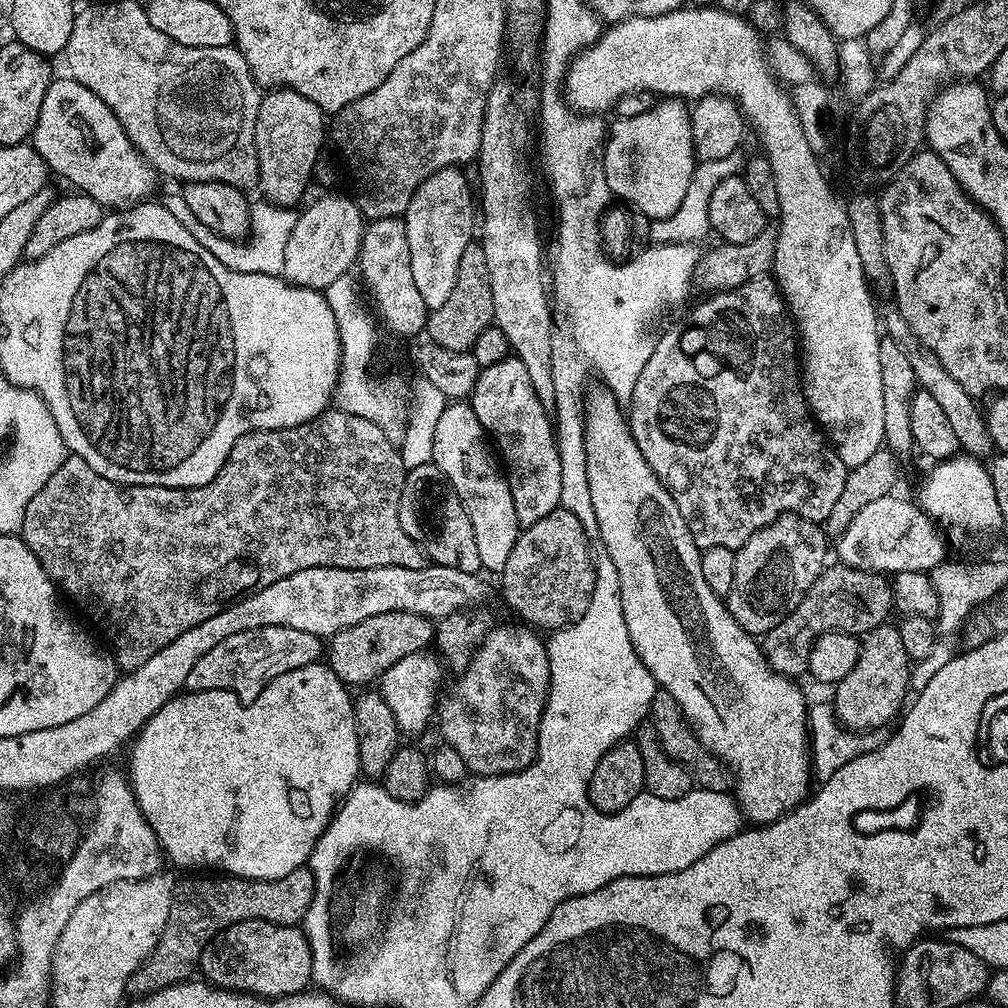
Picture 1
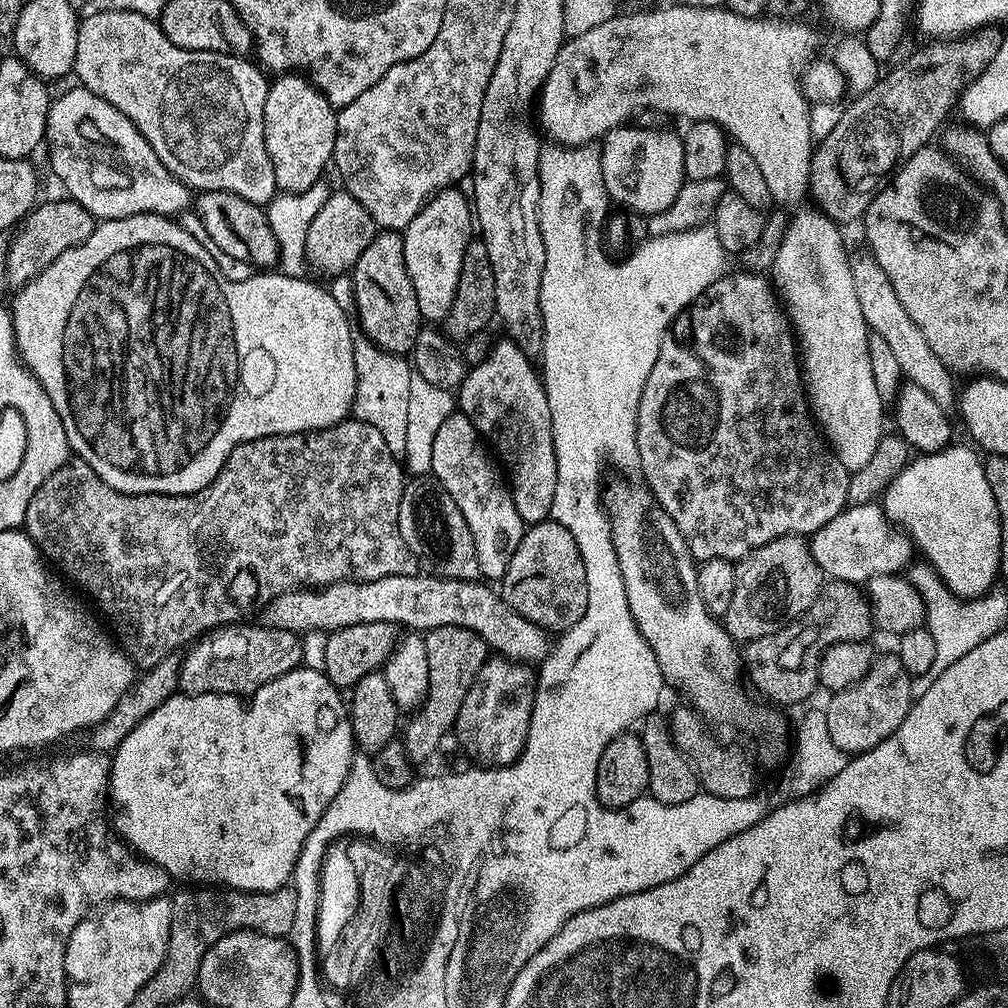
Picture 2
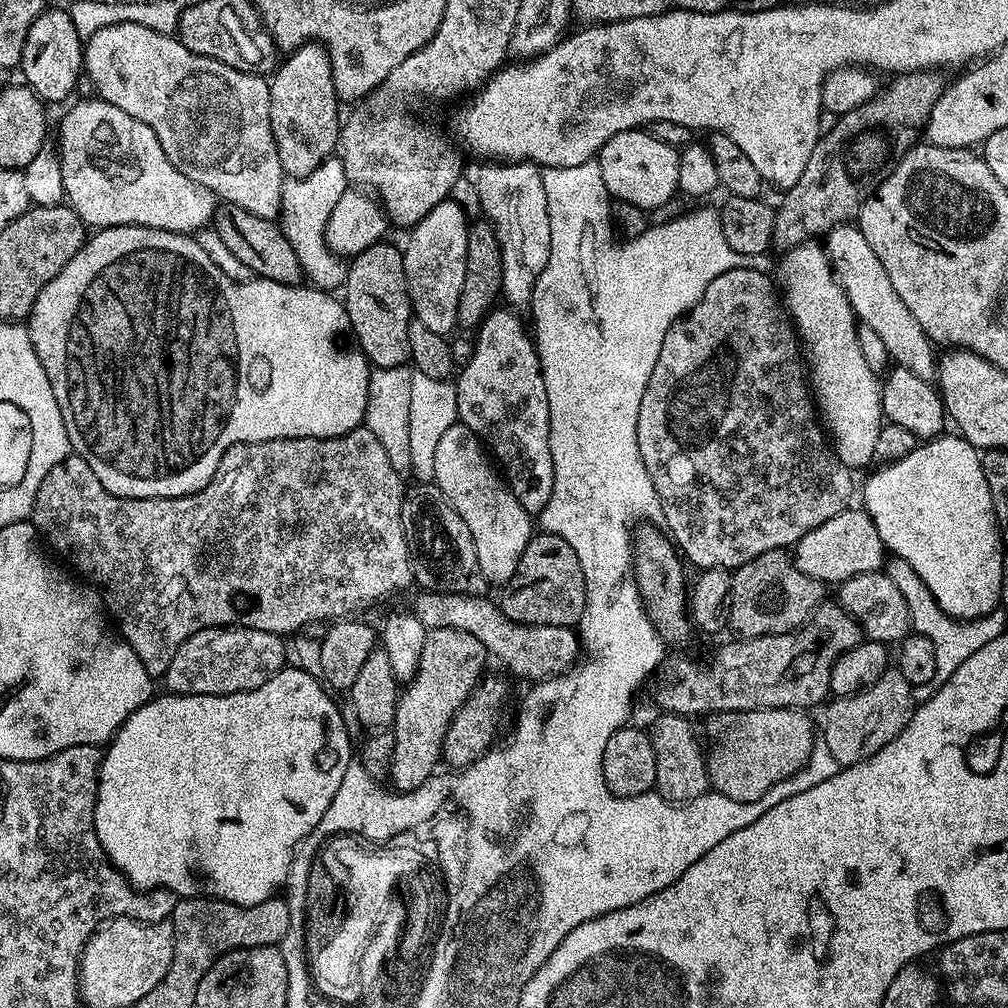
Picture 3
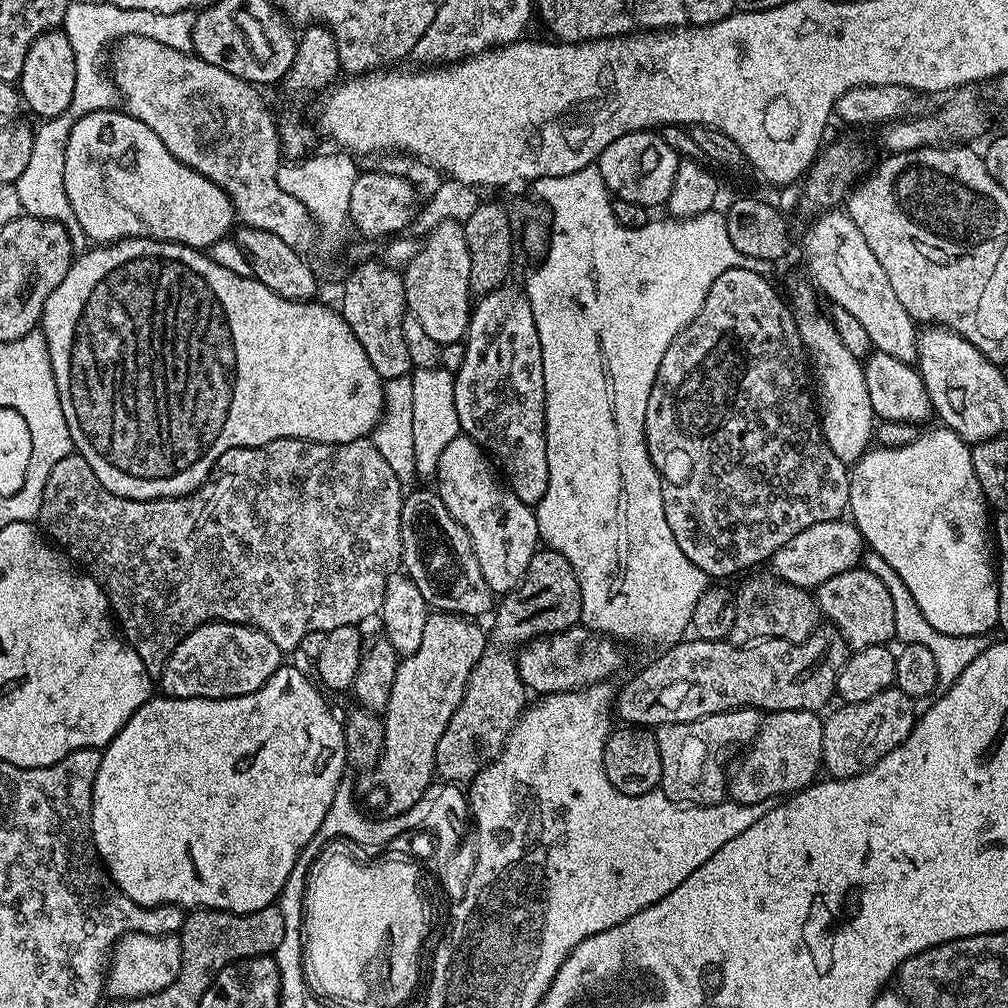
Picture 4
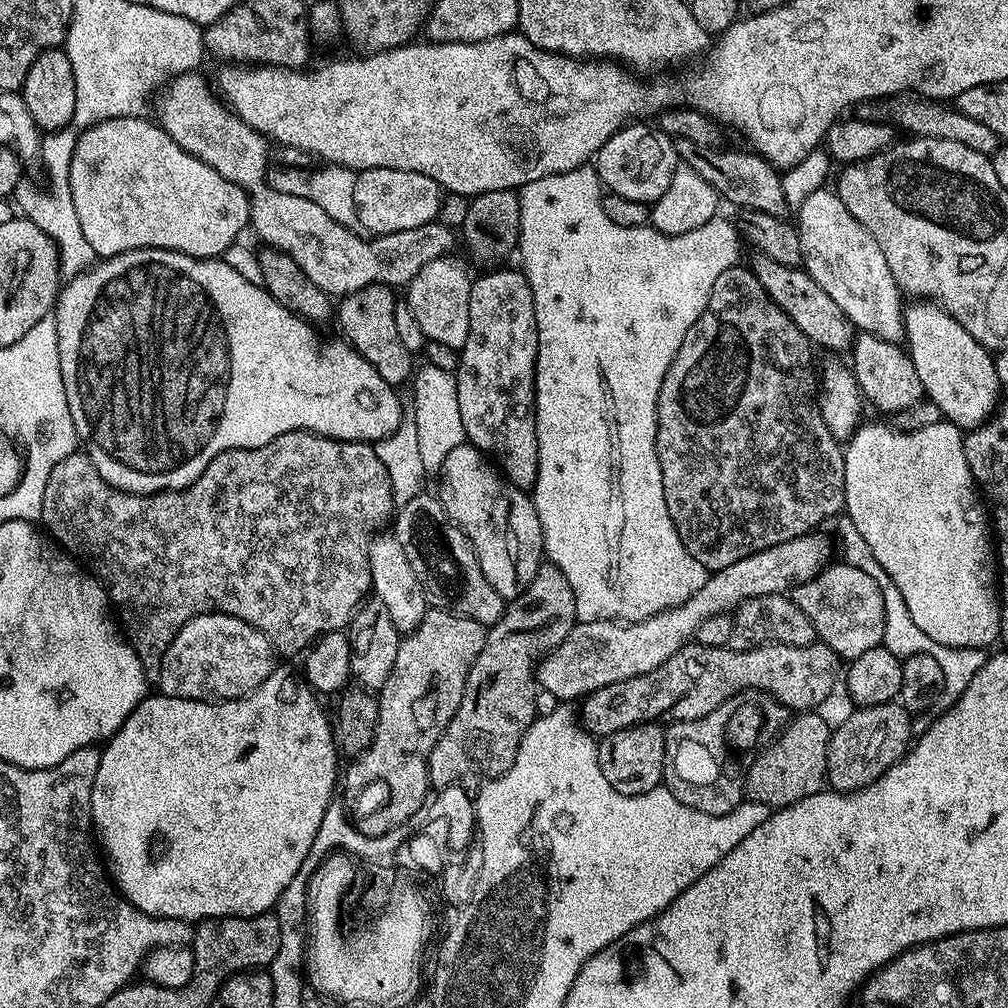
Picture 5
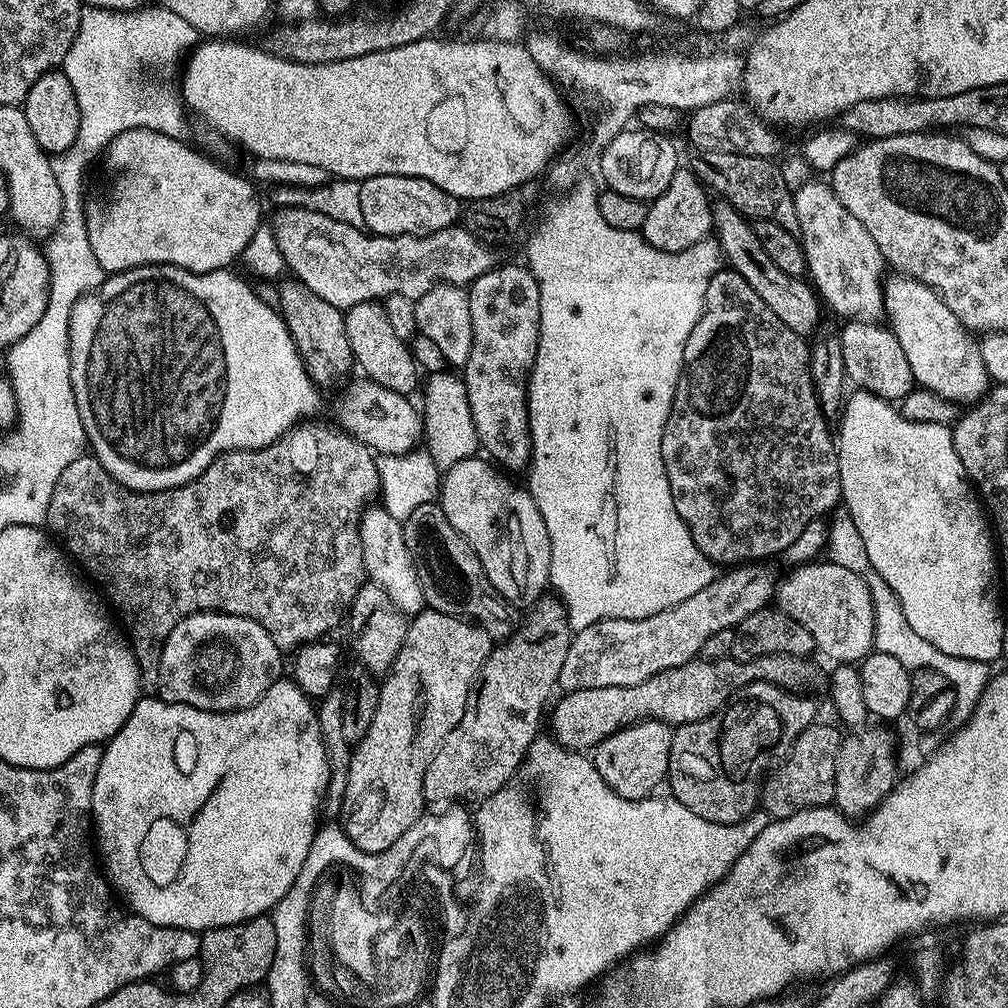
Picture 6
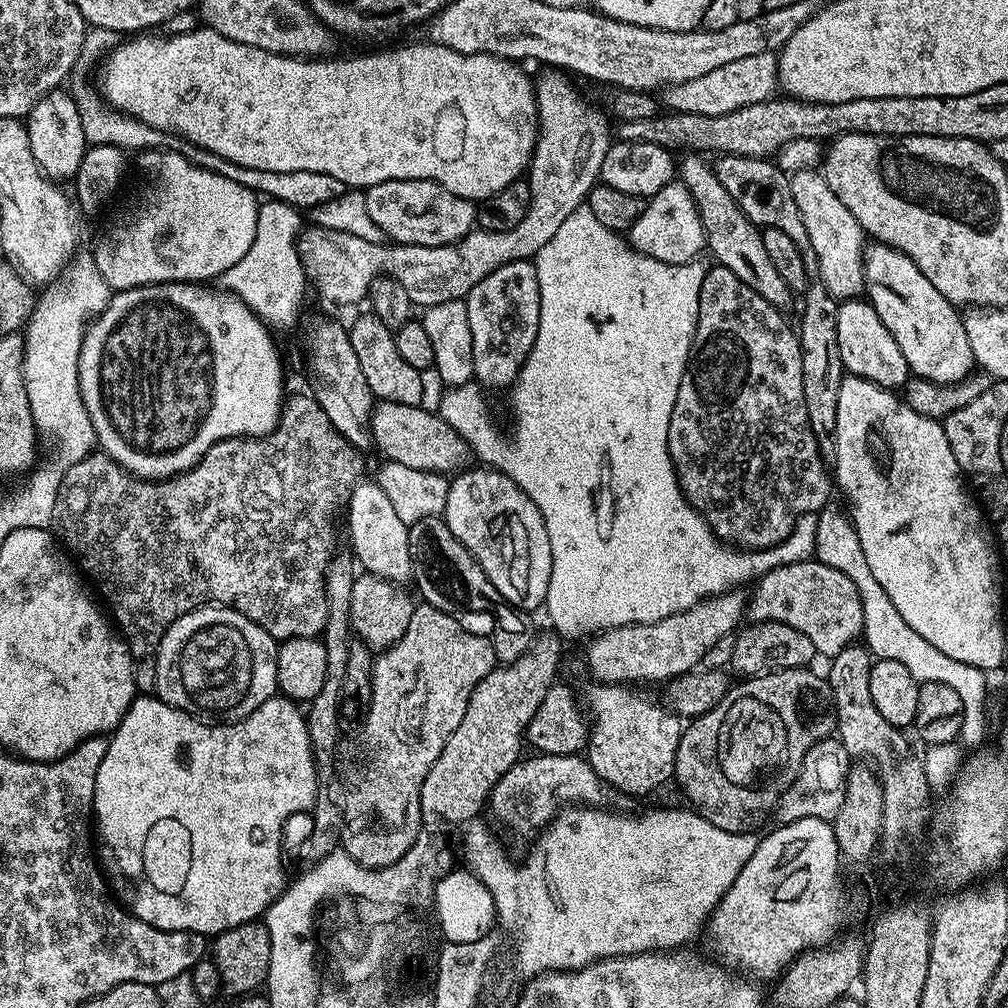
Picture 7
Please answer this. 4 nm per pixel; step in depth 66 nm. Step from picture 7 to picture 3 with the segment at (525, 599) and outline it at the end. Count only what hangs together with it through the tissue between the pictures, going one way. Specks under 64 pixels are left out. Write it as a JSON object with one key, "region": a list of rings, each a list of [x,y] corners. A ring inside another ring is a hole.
{"region":[[[453,422],[450,430],[442,434],[438,447],[434,450],[434,483],[450,502],[450,506],[458,510],[458,518],[470,526],[482,575],[488,579],[489,585],[503,586],[510,578],[514,578],[522,550],[526,550],[532,541],[534,520],[526,510],[522,510],[518,498],[514,498],[501,473],[494,464],[492,469],[491,463],[493,461],[485,445],[474,434],[474,430],[465,424]]]}

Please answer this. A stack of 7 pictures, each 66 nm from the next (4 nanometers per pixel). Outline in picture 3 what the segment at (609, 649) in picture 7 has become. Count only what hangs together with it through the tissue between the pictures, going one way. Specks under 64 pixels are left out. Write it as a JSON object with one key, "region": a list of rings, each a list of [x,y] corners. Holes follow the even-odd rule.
{"region":[[[849,506],[843,512],[834,514],[830,522],[814,526],[814,530],[795,544],[794,563],[802,574],[819,580],[825,586],[839,586],[863,572],[875,572],[885,563],[886,549],[882,538],[878,538],[878,530],[874,530],[874,522],[867,512],[856,508]],[[424,590],[419,594],[421,596],[416,600],[414,614],[424,623],[425,628],[474,634],[474,638],[478,638],[478,642],[482,642],[482,646],[493,661],[501,660],[514,675],[521,676],[522,679],[528,680],[527,682],[548,680],[552,676],[567,673],[581,655],[582,645],[577,633],[572,628],[546,626],[545,624],[515,624],[510,618],[506,618],[499,603],[492,601],[491,604],[484,596],[463,596],[457,592],[434,592],[431,590]]]}

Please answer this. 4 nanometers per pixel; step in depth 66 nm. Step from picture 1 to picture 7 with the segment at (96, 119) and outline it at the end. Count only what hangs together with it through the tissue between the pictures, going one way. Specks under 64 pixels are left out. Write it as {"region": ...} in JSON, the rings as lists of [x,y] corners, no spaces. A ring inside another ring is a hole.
{"region":[[[144,150],[139,153],[140,168],[148,175],[148,205],[137,214],[133,220],[128,220],[125,224],[120,224],[117,228],[112,228],[108,236],[104,236],[94,247],[98,274],[108,284],[109,289],[123,290],[126,288],[141,288],[147,284],[182,284],[185,282],[212,282],[208,280],[220,278],[226,270],[230,270],[236,263],[241,262],[246,257],[246,252],[254,243],[256,227],[258,227],[258,216],[260,204],[255,192],[246,186],[239,185],[238,182],[230,181],[222,174],[212,172],[210,169],[200,168],[199,165],[192,163],[187,155],[183,156],[180,152],[158,152],[159,150]]]}

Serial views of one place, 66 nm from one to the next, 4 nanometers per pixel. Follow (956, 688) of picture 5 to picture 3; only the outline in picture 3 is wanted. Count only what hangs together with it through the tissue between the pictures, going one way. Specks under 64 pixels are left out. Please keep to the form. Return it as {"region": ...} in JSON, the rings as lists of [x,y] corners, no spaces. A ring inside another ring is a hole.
{"region":[[[889,559],[886,564],[886,571],[889,578],[894,582],[894,586],[898,586],[898,590],[902,590],[902,598],[906,598],[911,627],[919,635],[930,638],[930,642],[934,642],[934,654],[936,655],[935,683],[937,685],[945,684],[954,674],[954,670],[958,670],[958,666],[962,666],[962,662],[966,662],[966,658],[970,658],[970,654],[982,650],[982,646],[986,646],[986,642],[994,642],[994,638],[998,638],[1006,631],[1003,611],[1000,610],[986,614],[977,620],[965,620],[963,622],[953,620],[938,607],[936,600],[926,586],[926,582],[922,582],[922,578],[918,578],[918,574],[905,560]]]}

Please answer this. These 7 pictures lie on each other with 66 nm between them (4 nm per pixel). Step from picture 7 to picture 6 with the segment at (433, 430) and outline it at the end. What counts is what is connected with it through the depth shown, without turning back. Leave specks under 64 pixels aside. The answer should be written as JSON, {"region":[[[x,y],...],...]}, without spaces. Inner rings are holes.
{"region":[[[367,378],[359,379],[345,390],[340,400],[339,427],[372,449],[373,453],[382,456],[397,456],[413,451],[424,434],[424,421],[417,405],[415,408],[403,392],[386,390]]]}

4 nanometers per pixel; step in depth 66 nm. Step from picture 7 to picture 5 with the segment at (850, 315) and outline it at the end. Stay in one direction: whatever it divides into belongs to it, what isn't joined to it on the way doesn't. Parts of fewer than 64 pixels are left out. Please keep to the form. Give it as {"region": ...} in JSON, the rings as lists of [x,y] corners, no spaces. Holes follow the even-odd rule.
{"region":[[[860,332],[852,341],[850,367],[860,387],[861,397],[880,412],[891,414],[906,410],[925,399],[922,378],[914,370],[914,362],[900,344],[886,342],[872,332]]]}

